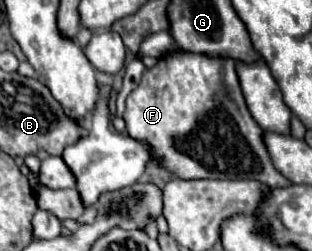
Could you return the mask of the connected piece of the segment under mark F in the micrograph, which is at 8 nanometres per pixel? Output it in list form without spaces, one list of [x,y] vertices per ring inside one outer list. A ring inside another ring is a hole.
[[[183,49],[167,53],[151,69],[143,71],[141,83],[129,93],[123,113],[127,133],[149,147],[151,161],[179,179],[255,179],[269,187],[285,187],[289,181],[273,167],[263,145],[263,129],[251,117],[231,57],[209,57]]]

